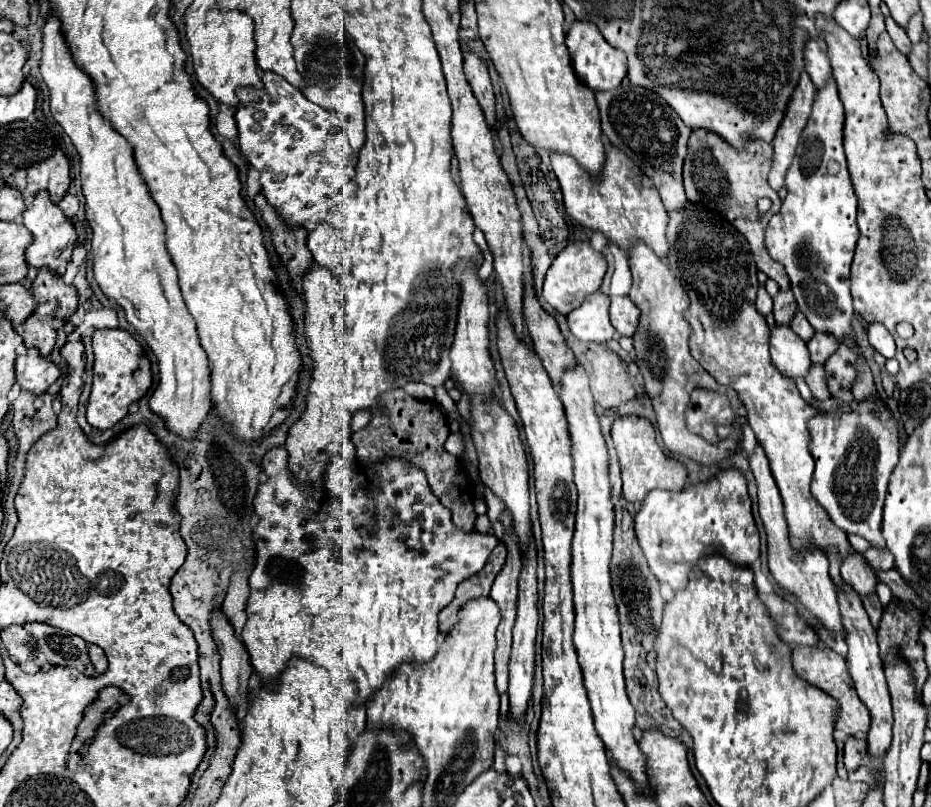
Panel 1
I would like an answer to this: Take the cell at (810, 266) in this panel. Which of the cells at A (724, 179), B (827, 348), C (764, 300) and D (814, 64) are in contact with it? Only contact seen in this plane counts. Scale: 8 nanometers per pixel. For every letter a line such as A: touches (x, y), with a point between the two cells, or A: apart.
A: touches (775, 259)
B: touches (827, 334)
C: apart
D: touches (825, 83)

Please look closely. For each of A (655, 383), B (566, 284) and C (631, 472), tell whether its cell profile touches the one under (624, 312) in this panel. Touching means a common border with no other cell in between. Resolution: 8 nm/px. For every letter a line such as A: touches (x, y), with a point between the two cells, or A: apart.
A: touches (639, 313)
B: apart
C: apart

